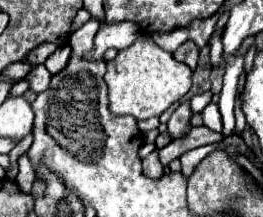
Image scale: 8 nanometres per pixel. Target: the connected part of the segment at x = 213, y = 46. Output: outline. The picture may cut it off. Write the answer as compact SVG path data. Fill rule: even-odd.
M220 32L210 40L210 62L214 68L220 66L220 58L222 58L222 42L220 42Z

